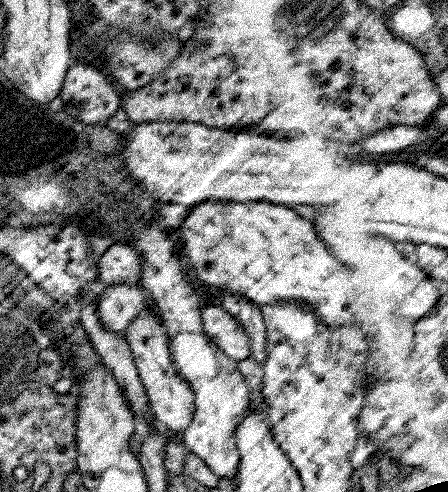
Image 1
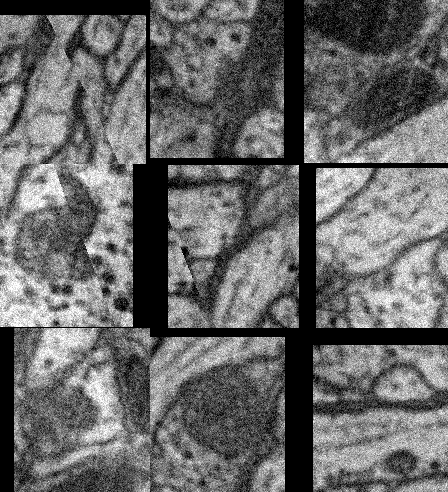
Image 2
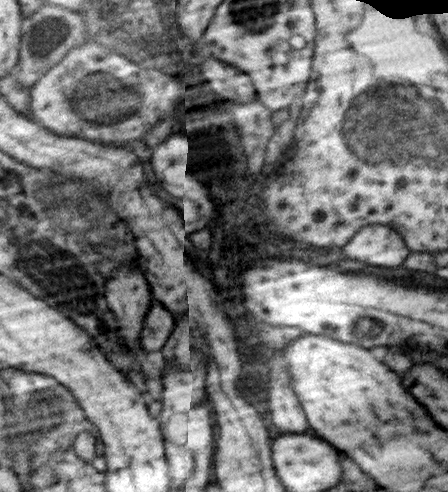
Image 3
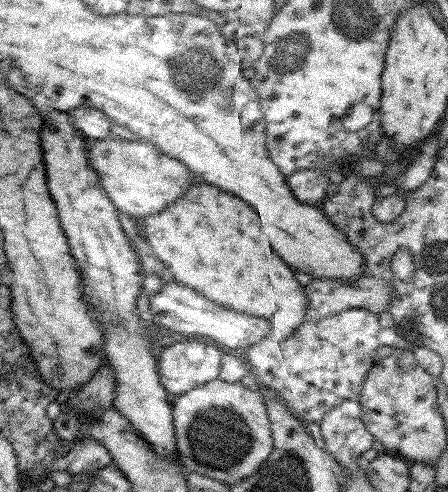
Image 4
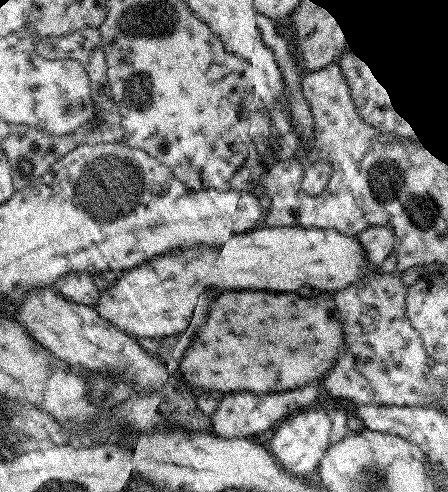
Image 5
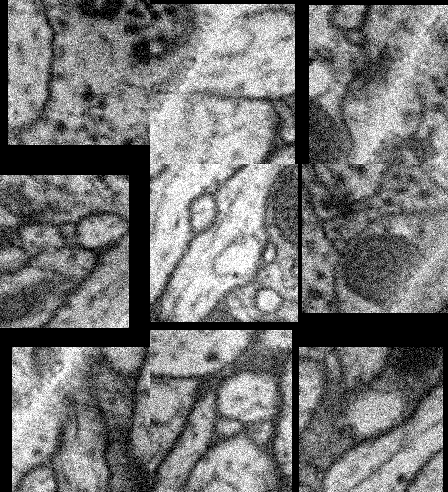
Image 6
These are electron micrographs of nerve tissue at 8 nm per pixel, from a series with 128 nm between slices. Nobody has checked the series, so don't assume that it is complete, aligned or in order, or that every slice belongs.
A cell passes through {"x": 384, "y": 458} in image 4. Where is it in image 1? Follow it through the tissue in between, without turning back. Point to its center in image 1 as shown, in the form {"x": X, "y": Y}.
{"x": 390, "y": 403}

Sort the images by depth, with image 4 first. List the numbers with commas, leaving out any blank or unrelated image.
4, 5, 6, 1, 2, 3

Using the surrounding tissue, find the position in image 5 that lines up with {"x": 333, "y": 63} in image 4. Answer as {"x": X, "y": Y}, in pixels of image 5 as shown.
{"x": 183, "y": 71}

